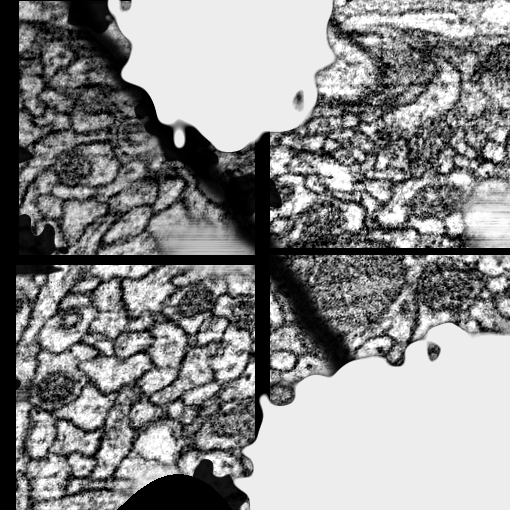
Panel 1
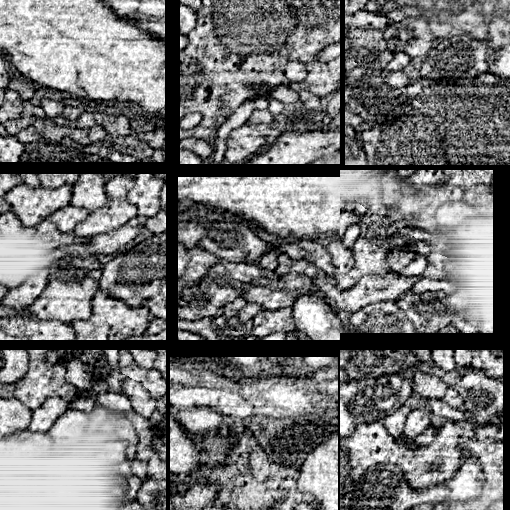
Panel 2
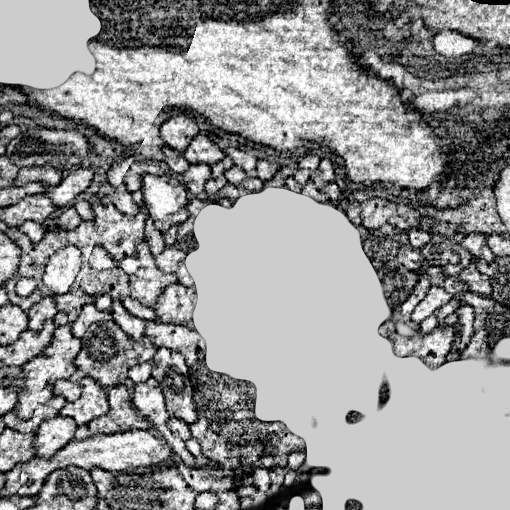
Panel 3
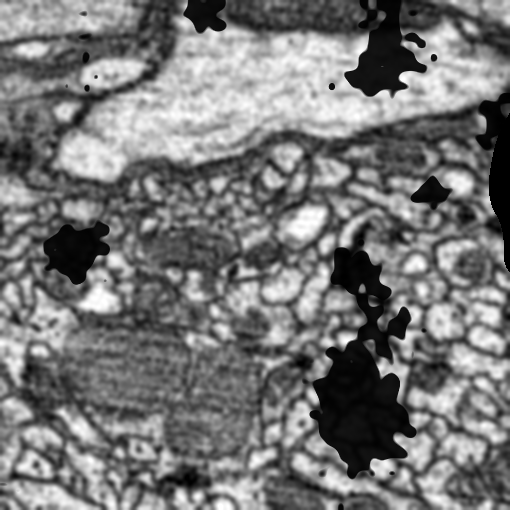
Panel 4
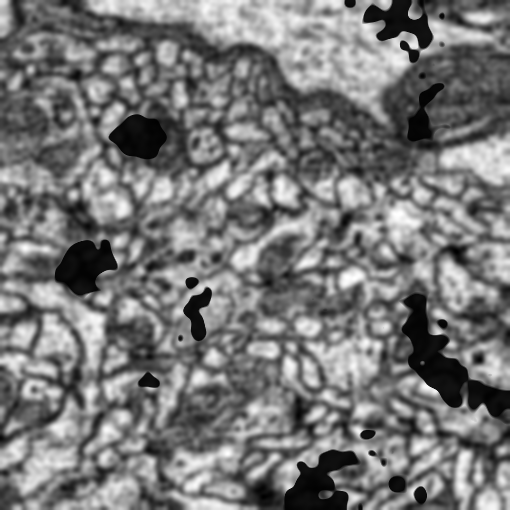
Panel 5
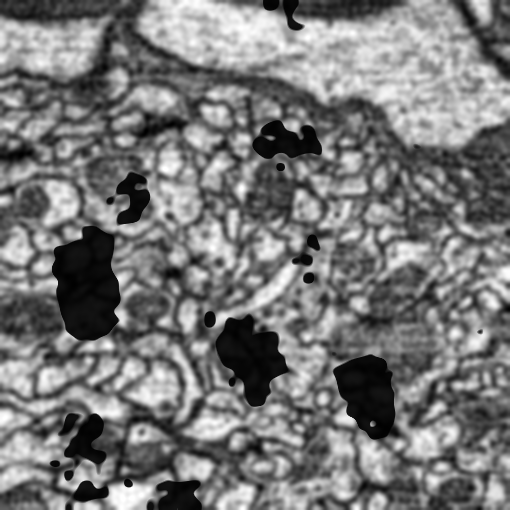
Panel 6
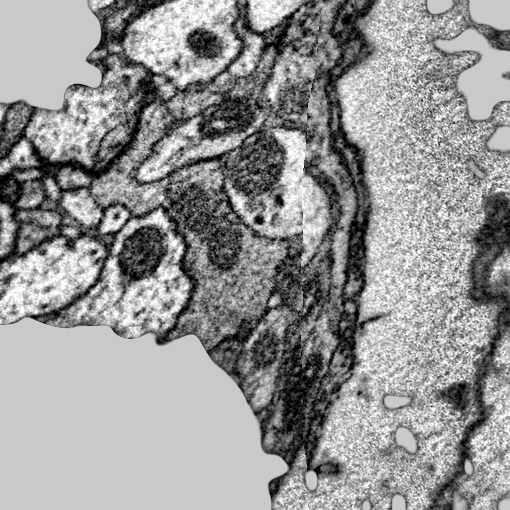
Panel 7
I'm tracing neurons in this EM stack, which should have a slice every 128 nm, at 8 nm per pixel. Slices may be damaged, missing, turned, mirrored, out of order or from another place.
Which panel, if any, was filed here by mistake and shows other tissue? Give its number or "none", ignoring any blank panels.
7

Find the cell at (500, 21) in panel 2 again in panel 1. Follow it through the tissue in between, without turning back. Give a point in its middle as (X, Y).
(382, 191)

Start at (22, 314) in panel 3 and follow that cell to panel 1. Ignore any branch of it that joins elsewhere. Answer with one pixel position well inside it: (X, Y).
(76, 216)

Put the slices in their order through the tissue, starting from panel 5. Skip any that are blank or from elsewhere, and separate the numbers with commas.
5, 6, 3, 4, 2, 1

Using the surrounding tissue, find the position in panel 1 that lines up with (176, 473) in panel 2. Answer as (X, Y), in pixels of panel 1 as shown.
(397, 96)

